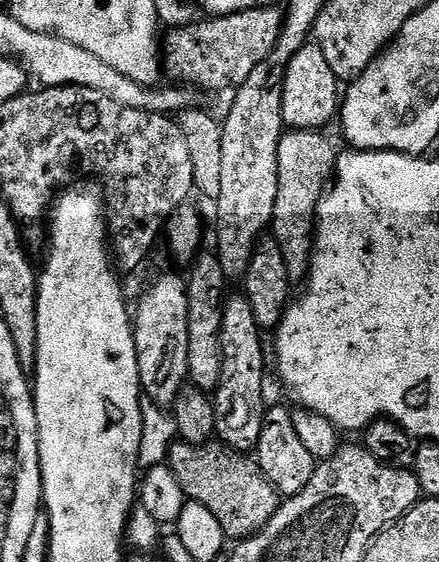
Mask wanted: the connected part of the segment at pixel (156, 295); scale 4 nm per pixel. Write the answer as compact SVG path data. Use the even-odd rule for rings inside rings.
M157 278L145 290L145 295L141 298L141 303L138 304L137 310L135 306L135 317L132 319L133 324L133 339L135 340L135 352L137 353L137 363L139 364L139 380L141 381L141 389L144 397L148 401L162 408L172 407L177 401L177 397L185 389L189 382L189 365L187 364L187 352L189 351L189 337L187 336L187 312L189 311L189 291L186 281L179 278Z

